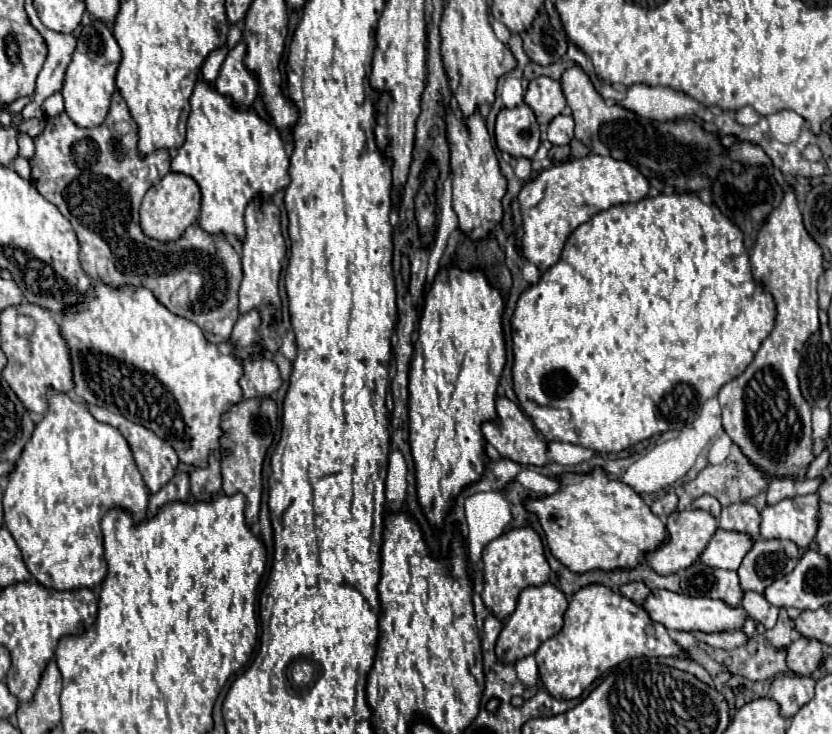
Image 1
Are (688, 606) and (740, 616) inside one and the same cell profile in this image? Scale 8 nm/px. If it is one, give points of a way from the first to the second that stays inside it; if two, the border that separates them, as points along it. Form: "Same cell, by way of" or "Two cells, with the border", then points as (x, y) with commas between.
Same cell, by way of (713, 616)

